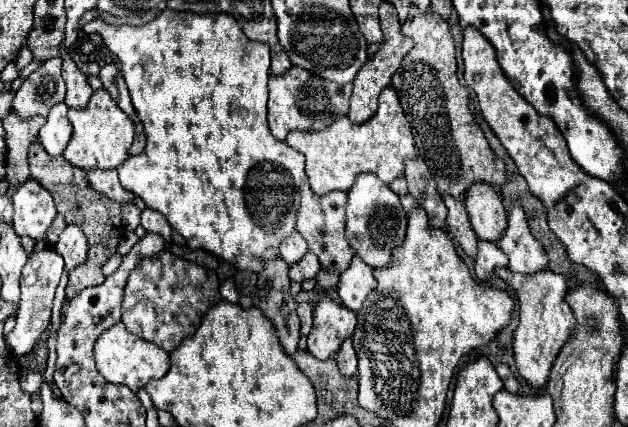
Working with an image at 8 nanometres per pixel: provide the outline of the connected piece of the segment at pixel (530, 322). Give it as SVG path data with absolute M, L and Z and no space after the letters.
M498 267L496 273L516 291L518 305L520 305L520 315L518 315L520 323L514 329L514 339L512 339L518 373L532 387L542 387L548 381L552 363L560 347L568 341L568 337L574 331L574 315L570 305L566 303L566 293L570 289L568 279L550 269L524 275L524 273L510 271L508 267Z

